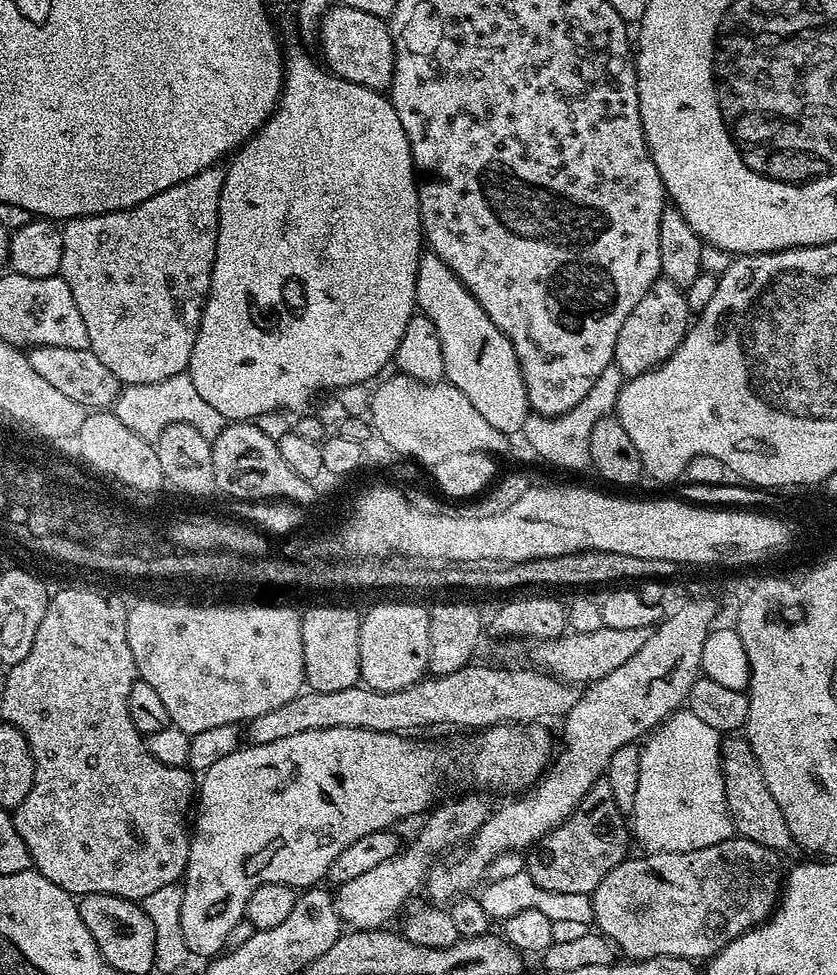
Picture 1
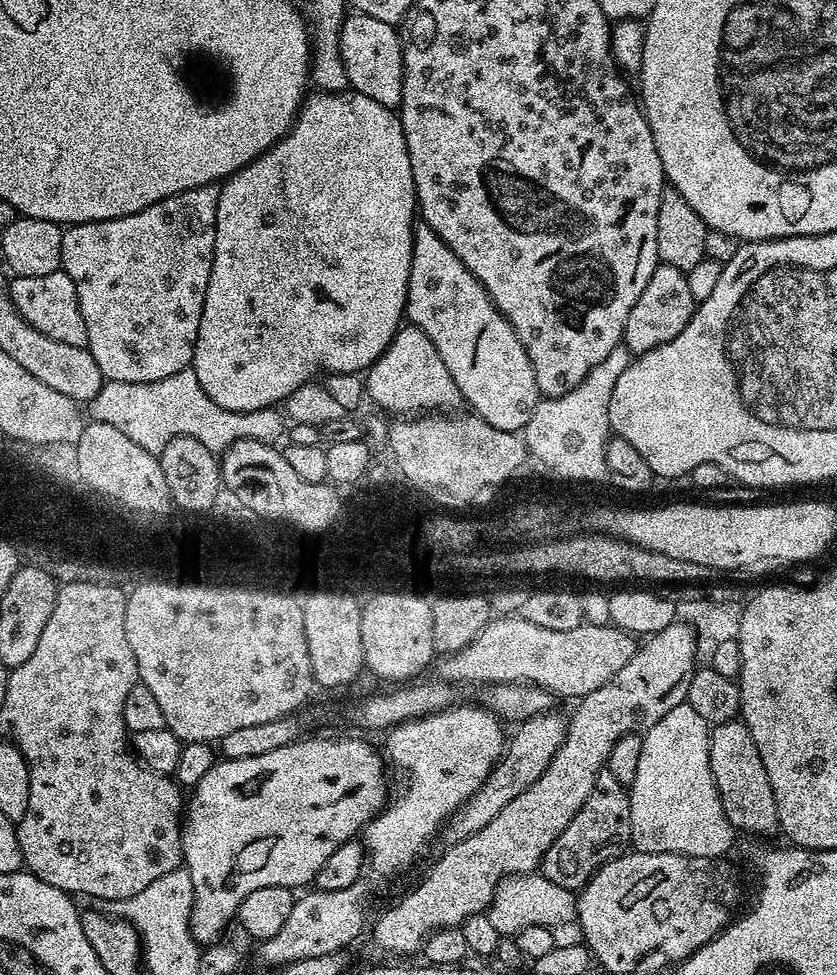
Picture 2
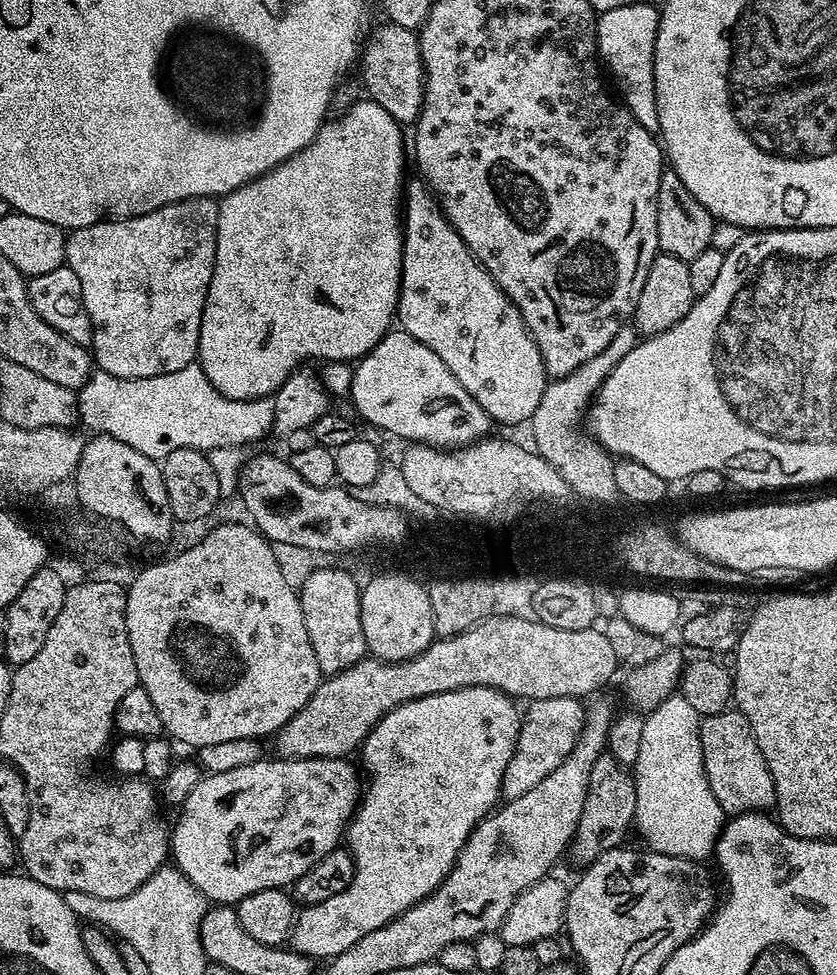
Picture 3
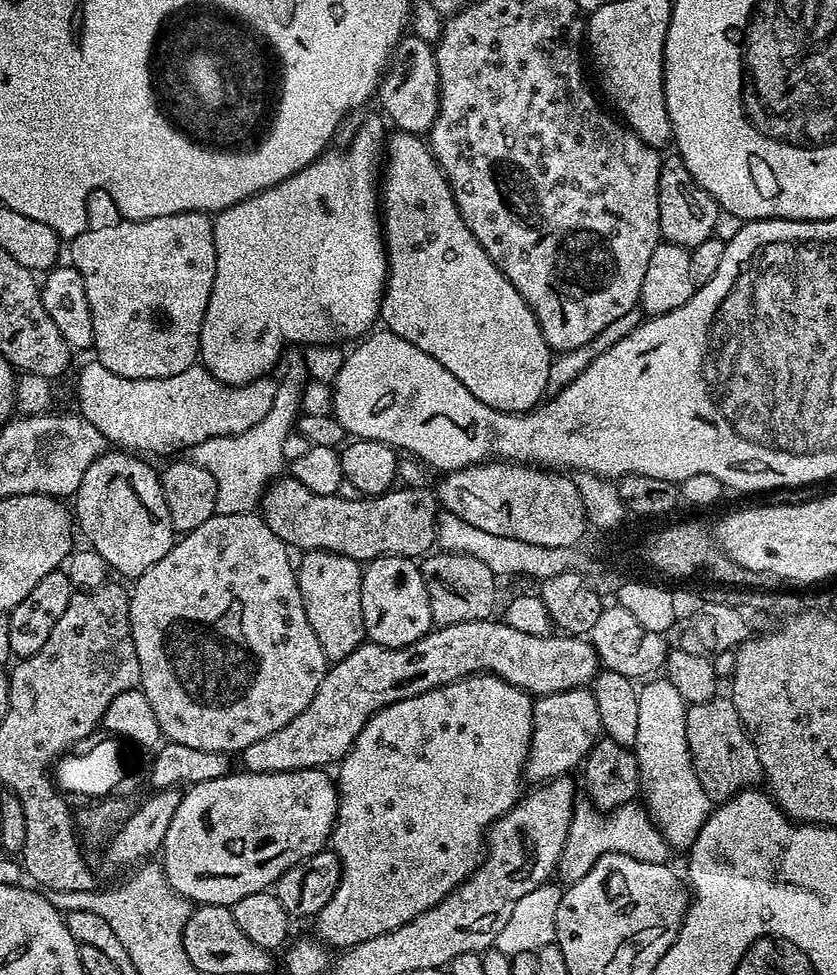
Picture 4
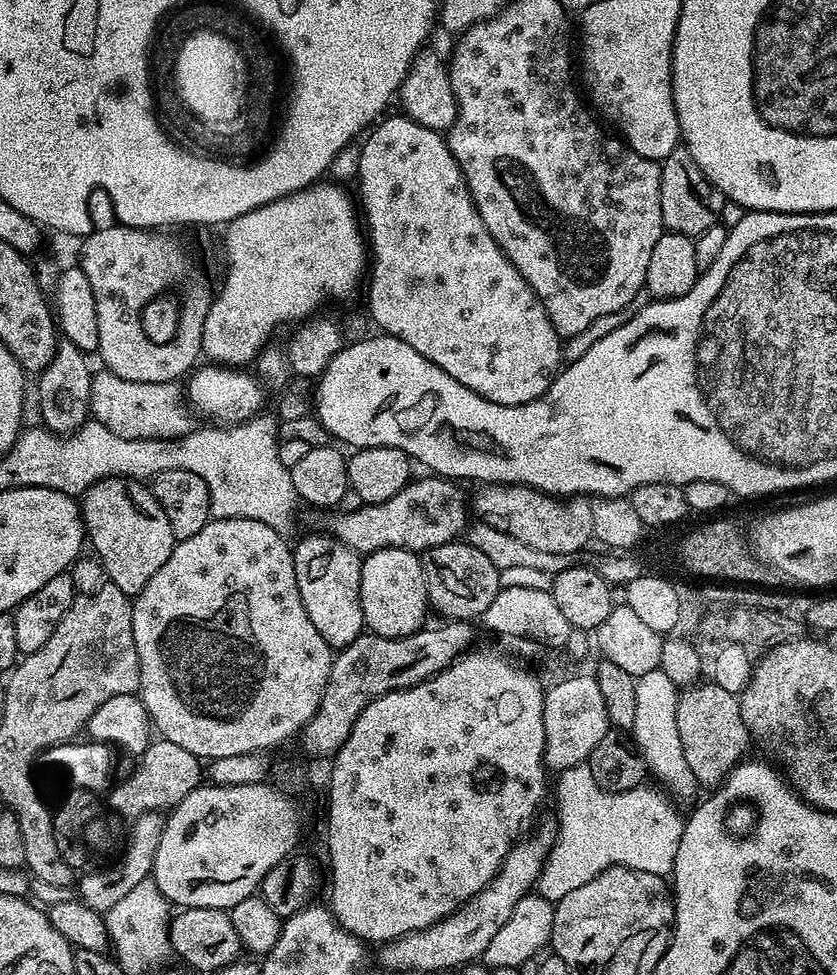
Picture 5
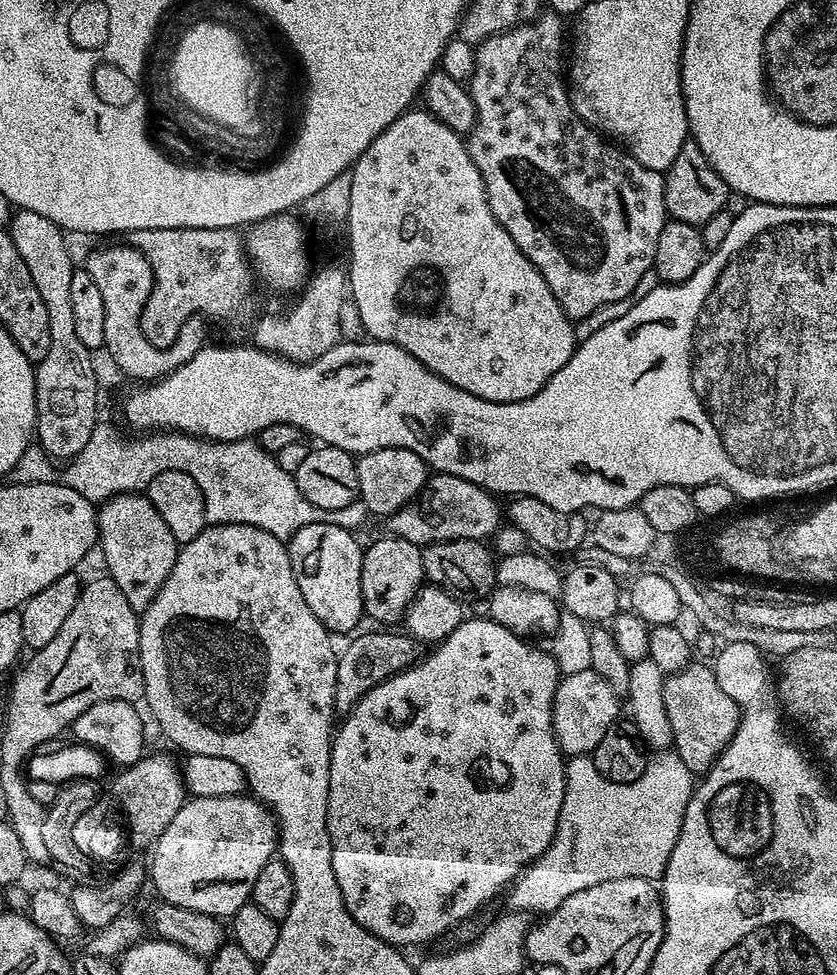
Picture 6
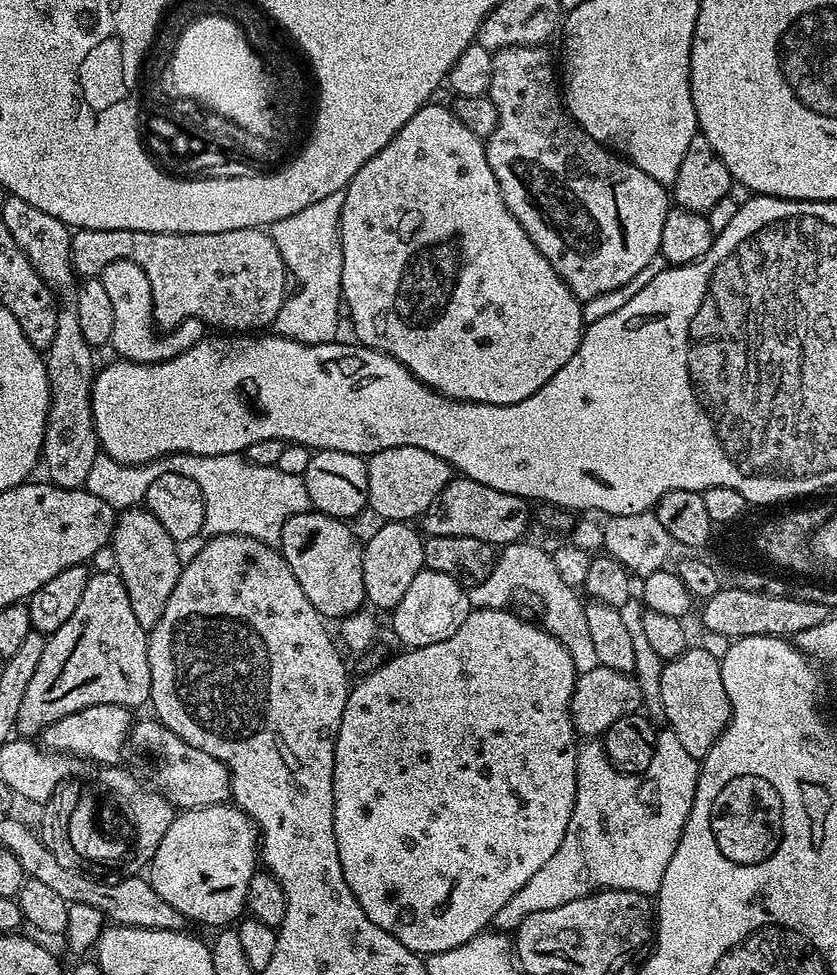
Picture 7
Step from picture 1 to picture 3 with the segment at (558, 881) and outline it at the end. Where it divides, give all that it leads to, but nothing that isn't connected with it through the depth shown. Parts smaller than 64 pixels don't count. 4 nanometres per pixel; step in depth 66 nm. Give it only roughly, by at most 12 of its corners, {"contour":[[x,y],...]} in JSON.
{"contour":[[601,754],[570,856],[593,864],[636,819],[636,781]]}

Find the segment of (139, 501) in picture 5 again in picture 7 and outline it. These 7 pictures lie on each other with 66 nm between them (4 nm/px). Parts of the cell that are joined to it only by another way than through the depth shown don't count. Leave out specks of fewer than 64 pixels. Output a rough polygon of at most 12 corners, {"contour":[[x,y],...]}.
{"contour":[[137,506],[110,552],[138,626],[162,618],[180,577],[178,542]]}

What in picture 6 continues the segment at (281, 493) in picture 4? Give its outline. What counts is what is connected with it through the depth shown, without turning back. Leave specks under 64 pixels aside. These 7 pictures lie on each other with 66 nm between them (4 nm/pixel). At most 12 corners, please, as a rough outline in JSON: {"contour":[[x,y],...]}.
{"contour":[[429,475],[387,531],[421,546],[493,537],[499,499],[468,479]]}

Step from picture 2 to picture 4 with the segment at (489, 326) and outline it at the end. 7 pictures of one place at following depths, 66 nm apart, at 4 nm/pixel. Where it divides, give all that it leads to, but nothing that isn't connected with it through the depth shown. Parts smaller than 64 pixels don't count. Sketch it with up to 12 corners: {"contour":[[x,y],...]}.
{"contour":[[427,139],[382,160],[387,331],[531,412],[554,353]]}

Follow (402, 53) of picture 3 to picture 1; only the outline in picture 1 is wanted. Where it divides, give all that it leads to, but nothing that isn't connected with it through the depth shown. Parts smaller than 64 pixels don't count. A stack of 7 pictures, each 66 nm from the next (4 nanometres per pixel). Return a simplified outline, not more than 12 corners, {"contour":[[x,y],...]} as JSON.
{"contour":[[331,5],[318,48],[332,75],[384,92],[394,42],[385,17]]}

